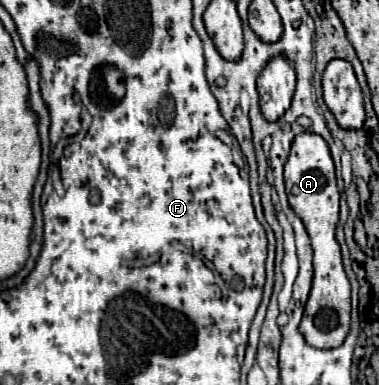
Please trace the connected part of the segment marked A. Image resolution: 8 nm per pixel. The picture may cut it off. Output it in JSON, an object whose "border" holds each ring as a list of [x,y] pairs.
{"border":[[[301,133],[291,145],[289,159],[285,163],[285,189],[289,205],[299,215],[313,247],[313,287],[305,313],[299,325],[305,341],[317,349],[339,347],[349,331],[349,313],[351,313],[351,287],[341,265],[341,251],[335,239],[335,227],[339,221],[339,189],[335,183],[335,167],[329,153],[329,147],[321,135]]]}

